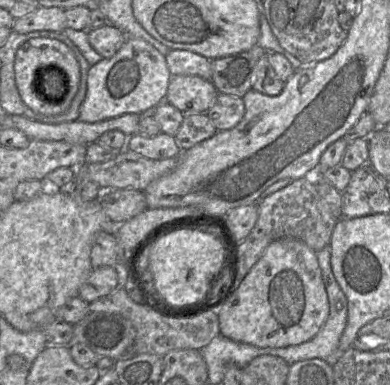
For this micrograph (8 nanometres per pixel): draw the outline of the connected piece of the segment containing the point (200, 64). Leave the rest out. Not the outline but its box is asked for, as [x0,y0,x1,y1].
[165,50,212,81]

